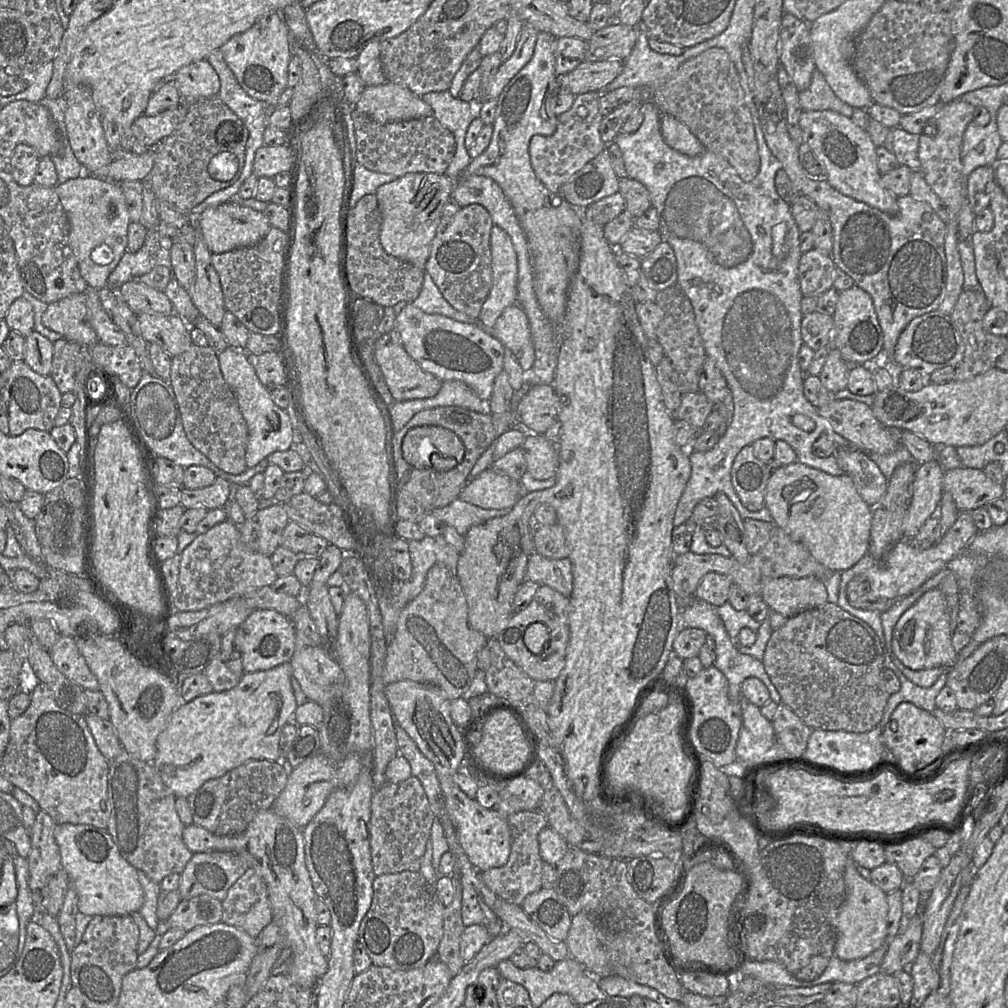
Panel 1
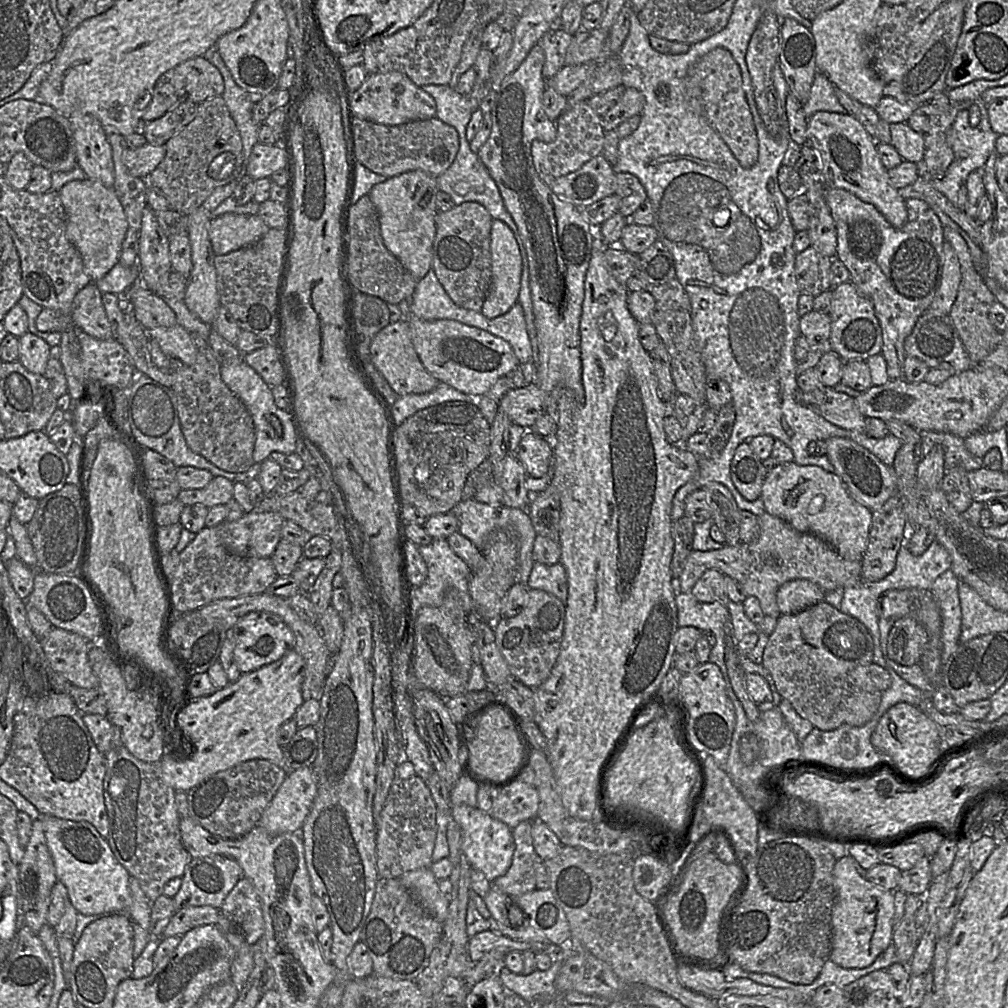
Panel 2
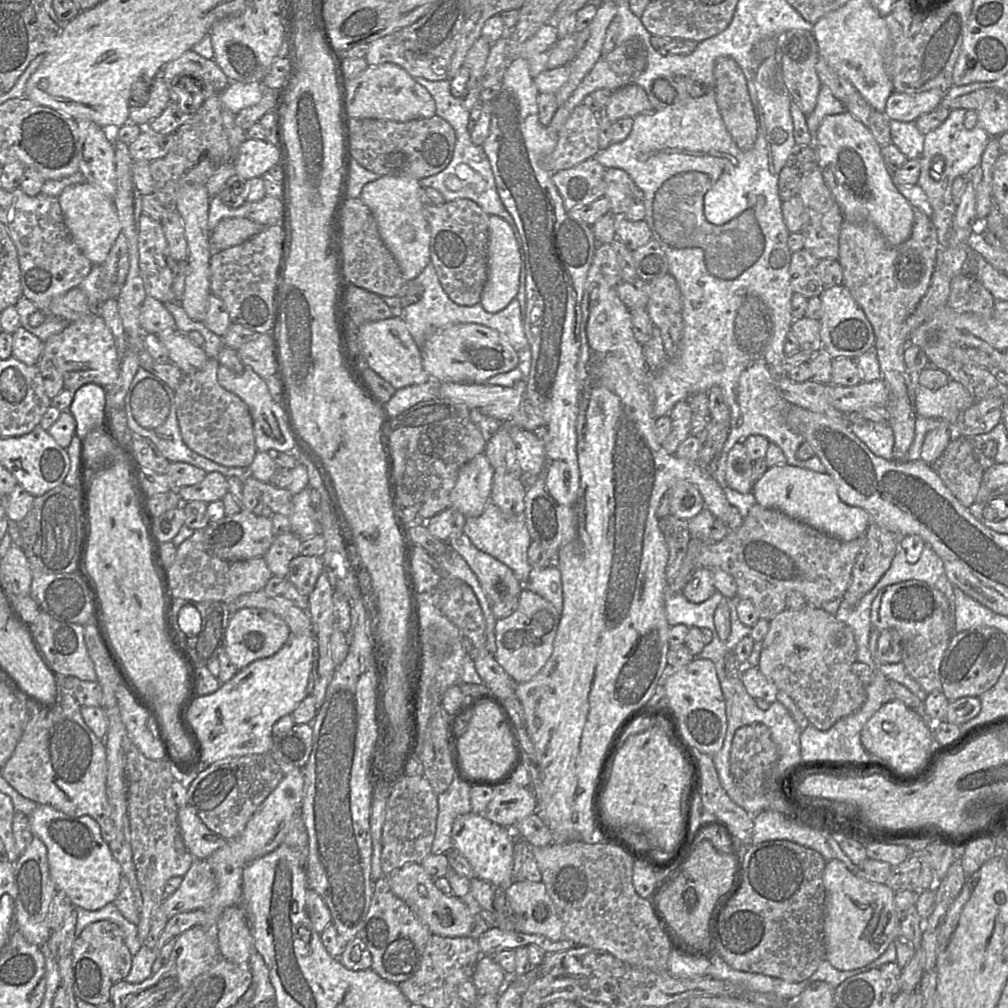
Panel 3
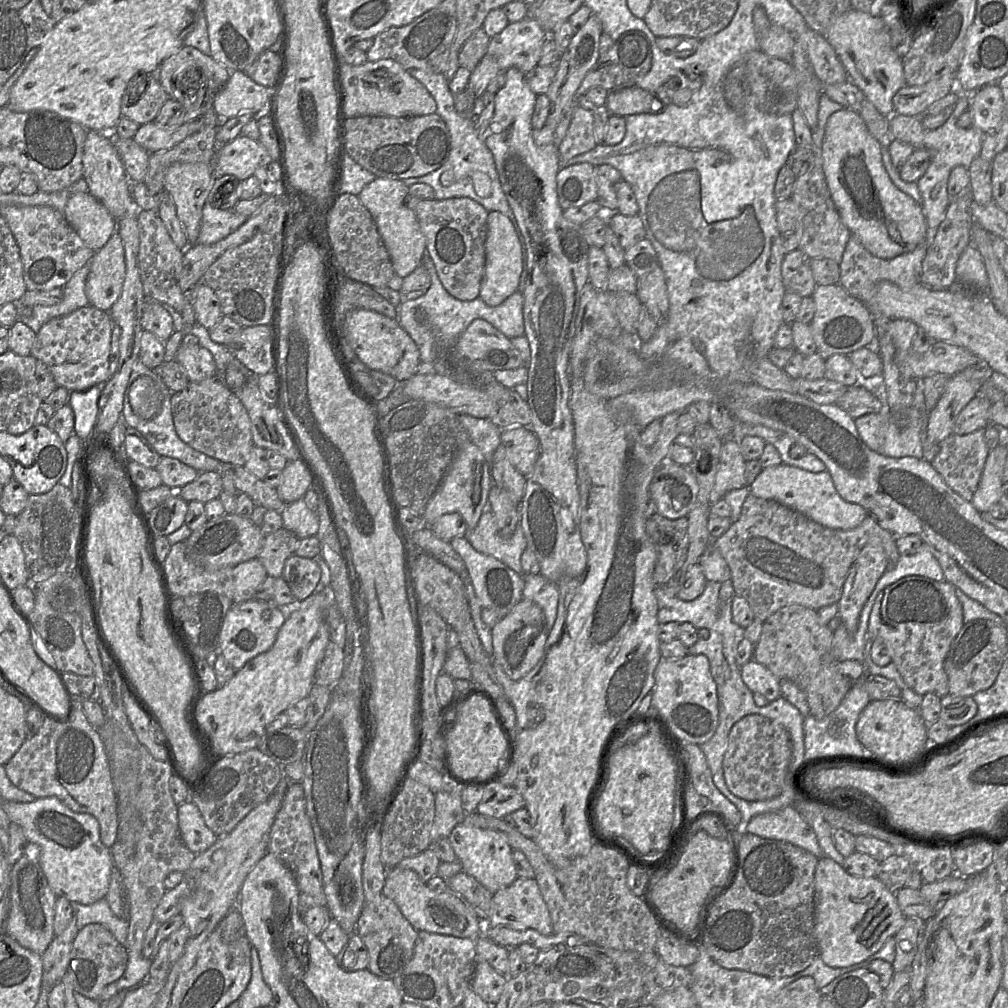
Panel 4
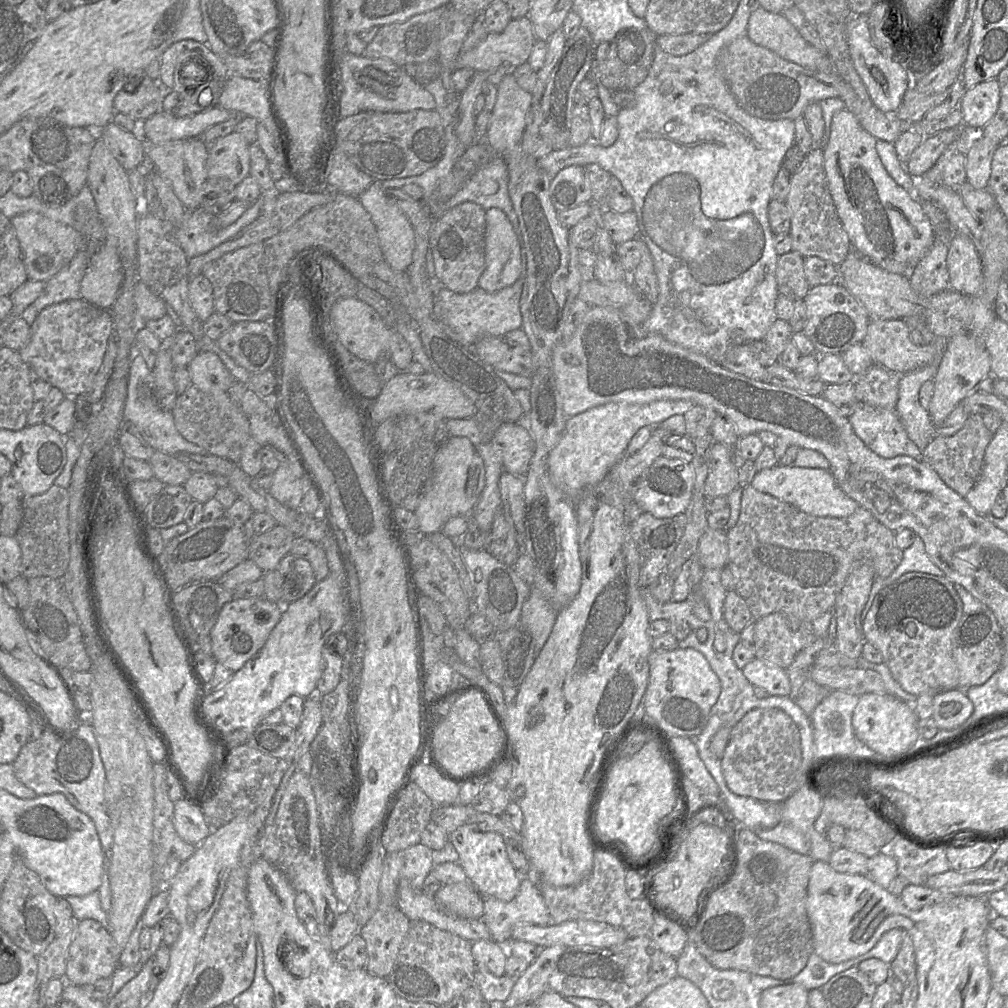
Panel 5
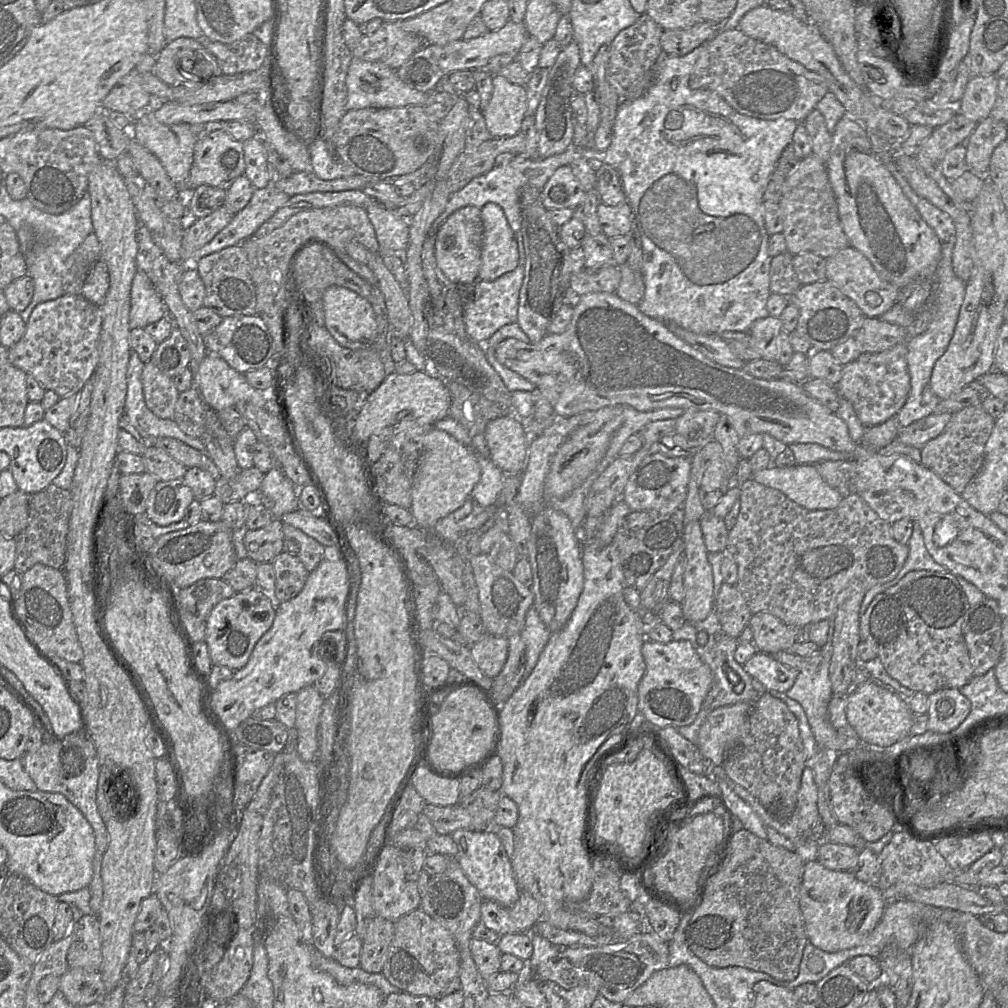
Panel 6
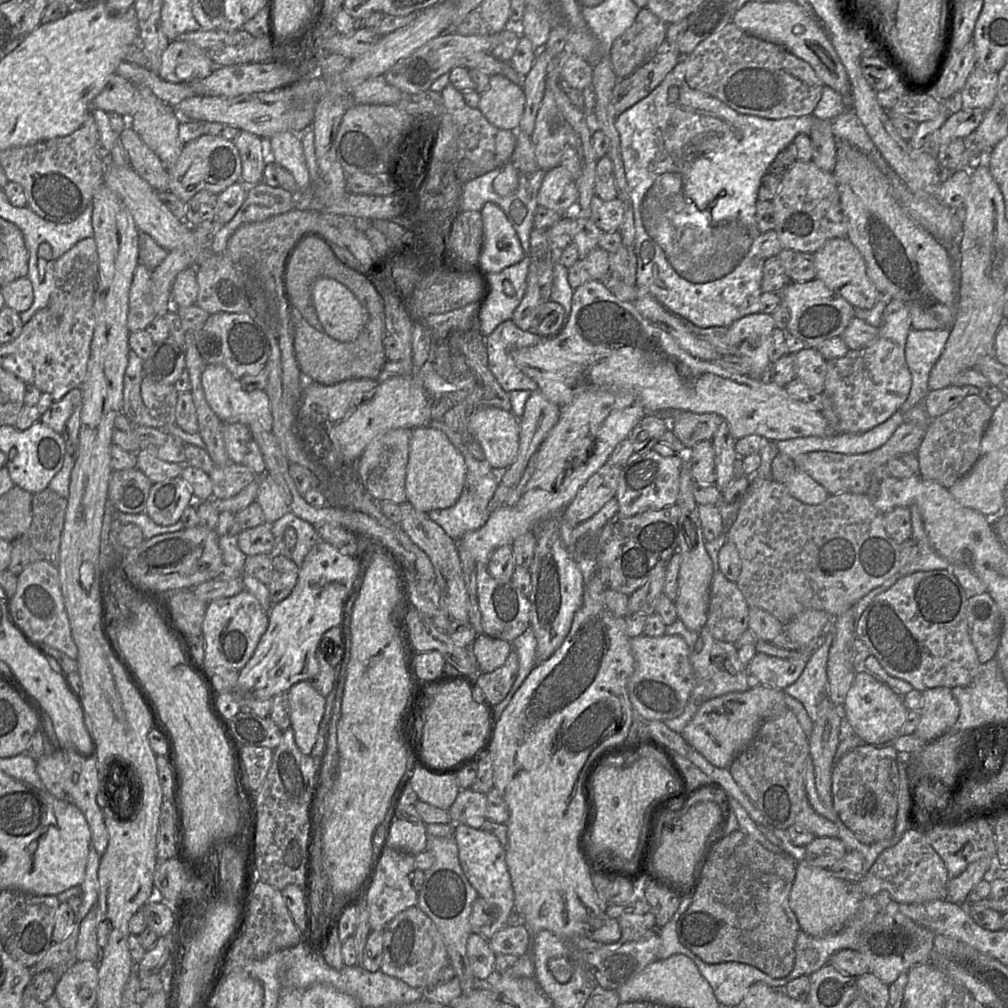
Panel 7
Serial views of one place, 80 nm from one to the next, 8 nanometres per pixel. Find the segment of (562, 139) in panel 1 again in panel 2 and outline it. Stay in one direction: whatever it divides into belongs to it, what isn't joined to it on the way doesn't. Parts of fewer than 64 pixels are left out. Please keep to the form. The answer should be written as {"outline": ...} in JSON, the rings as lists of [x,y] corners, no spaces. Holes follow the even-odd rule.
{"outline":[[[580,101],[567,107],[556,120],[557,134],[553,142],[534,140],[531,154],[535,169],[542,181],[550,186],[555,179],[578,170],[590,159],[602,154],[604,129],[602,117],[594,112],[588,101]]]}

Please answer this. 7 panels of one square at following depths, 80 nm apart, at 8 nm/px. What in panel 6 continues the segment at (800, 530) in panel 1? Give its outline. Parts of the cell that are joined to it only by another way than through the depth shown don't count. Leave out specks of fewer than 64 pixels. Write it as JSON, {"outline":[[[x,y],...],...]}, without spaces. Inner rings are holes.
{"outline":[[[812,464],[777,467],[770,465],[753,473],[753,480],[777,489],[807,510],[836,508],[843,495],[831,488]]]}

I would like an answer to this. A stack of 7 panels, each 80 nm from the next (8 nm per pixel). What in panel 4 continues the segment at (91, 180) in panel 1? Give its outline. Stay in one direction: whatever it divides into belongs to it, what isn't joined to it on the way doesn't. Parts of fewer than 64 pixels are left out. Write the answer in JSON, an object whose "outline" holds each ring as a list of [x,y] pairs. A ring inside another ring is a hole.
{"outline":[[[89,192],[72,195],[63,215],[85,245],[94,252],[117,232],[117,221]]]}

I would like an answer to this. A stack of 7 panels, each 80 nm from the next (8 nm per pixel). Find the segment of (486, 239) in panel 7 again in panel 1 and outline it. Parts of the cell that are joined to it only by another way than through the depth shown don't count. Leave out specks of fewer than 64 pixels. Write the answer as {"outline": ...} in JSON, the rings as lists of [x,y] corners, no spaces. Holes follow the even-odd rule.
{"outline":[[[497,225],[491,230],[492,287],[479,321],[492,327],[507,308],[518,301],[518,260],[509,234]]]}

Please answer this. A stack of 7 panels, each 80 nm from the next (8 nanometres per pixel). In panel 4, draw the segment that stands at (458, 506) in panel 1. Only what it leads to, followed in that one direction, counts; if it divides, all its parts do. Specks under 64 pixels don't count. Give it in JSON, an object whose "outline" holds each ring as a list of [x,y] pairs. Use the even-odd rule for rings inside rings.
{"outline":[[[488,503],[476,527],[464,535],[479,552],[501,561],[516,573],[524,576],[521,555],[527,547],[526,537],[518,524],[509,538],[501,537],[497,532],[496,520]]]}

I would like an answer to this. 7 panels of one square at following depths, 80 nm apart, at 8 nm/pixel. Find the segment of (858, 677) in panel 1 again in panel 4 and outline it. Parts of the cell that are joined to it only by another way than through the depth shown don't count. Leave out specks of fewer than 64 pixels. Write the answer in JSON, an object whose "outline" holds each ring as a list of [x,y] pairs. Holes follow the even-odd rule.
{"outline":[[[794,604],[782,607],[763,621],[761,636],[755,644],[754,659],[768,668],[779,679],[787,678],[795,682],[805,692],[810,714],[817,719],[822,719],[832,713],[854,682],[835,668],[837,661],[831,659],[832,638],[833,631],[827,624],[820,622],[817,611]]]}

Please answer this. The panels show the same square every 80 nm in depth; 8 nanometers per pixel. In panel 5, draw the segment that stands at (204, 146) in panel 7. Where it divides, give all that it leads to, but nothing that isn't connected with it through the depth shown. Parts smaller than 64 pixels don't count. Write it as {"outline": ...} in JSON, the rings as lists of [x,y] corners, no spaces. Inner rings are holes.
{"outline":[[[233,132],[206,145],[208,179],[226,178],[238,185],[249,176],[249,143],[239,133]]]}

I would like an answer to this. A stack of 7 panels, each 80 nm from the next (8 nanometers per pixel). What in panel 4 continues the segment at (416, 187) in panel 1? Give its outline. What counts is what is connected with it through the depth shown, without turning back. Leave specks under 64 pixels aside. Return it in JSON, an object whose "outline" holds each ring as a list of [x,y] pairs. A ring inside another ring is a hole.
{"outline":[[[378,177],[366,184],[358,195],[360,202],[370,212],[376,224],[394,271],[401,278],[412,273],[422,263],[426,255],[425,236],[415,213],[405,204],[405,198],[409,194],[408,187],[403,180]]]}

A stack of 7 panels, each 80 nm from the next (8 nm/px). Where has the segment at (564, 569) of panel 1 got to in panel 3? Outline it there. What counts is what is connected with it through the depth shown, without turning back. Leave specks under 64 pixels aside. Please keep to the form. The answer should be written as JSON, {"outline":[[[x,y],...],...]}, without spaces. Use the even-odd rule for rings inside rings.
{"outline":[[[556,565],[544,568],[532,568],[523,588],[533,591],[552,605],[561,614],[563,607],[563,590],[561,573]]]}

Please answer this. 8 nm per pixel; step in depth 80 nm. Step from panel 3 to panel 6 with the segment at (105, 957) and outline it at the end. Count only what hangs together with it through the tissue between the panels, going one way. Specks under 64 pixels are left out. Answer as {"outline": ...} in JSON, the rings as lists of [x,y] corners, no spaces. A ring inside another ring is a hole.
{"outline":[[[83,915],[76,922],[76,936],[67,955],[69,968],[100,972],[102,964],[100,925],[98,916]]]}

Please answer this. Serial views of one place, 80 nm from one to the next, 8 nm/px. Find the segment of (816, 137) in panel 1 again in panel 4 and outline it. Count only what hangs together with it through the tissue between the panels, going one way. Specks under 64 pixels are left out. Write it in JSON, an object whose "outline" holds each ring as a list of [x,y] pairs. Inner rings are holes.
{"outline":[[[843,108],[828,118],[821,154],[826,182],[841,220],[871,254],[891,259],[914,250],[930,237],[921,203],[899,190],[892,182],[882,162],[881,145],[870,134],[858,112]]]}

